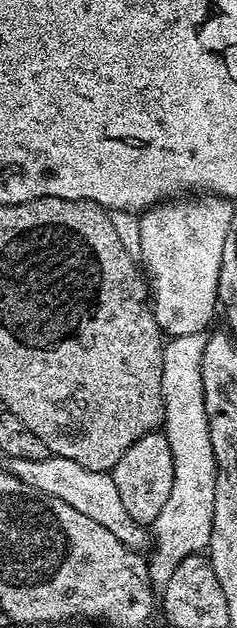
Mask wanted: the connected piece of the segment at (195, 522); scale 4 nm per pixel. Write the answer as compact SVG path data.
M204 334L181 335L170 338L163 347L163 370L161 389L163 391L162 428L173 450L173 491L161 515L157 515L153 526L155 554L150 554L147 566L151 584L162 587L186 557L202 554L210 543L214 517L214 485L218 463L214 459L207 422L205 395L202 389L202 351Z

